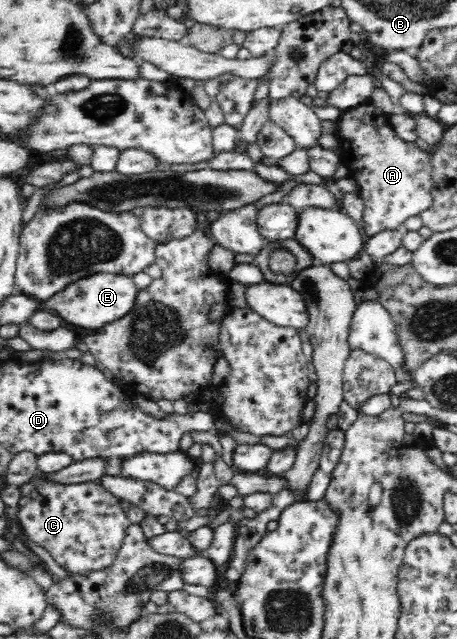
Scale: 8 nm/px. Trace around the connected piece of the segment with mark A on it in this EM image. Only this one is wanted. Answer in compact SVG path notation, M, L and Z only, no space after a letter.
M367 101L351 110L343 111L336 120L336 137L342 152L340 162L349 170L349 176L355 179L360 187L360 196L364 202L363 227L365 238L372 237L378 232L389 230L403 230L403 222L411 216L420 215L432 205L431 189L432 164L429 152L419 149L416 143L407 142L397 133L390 122L389 115L381 108L369 104Z

